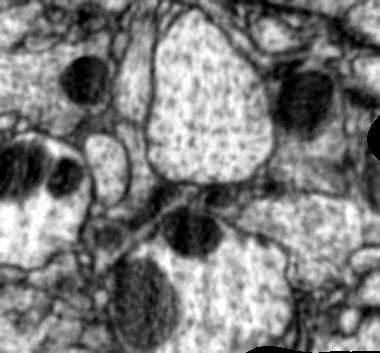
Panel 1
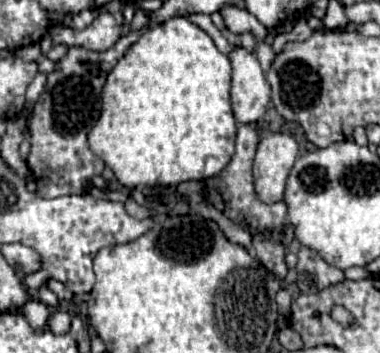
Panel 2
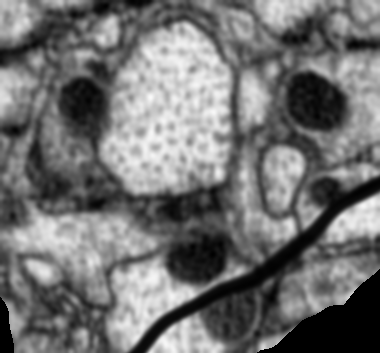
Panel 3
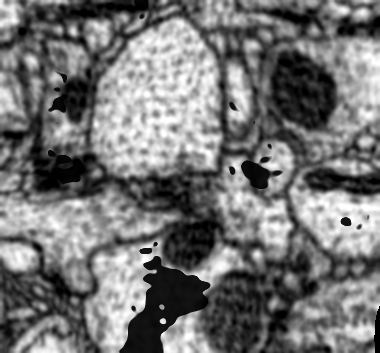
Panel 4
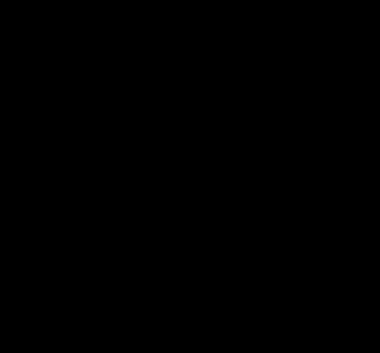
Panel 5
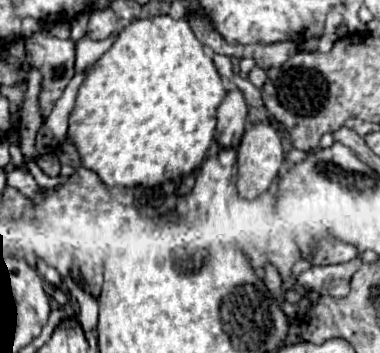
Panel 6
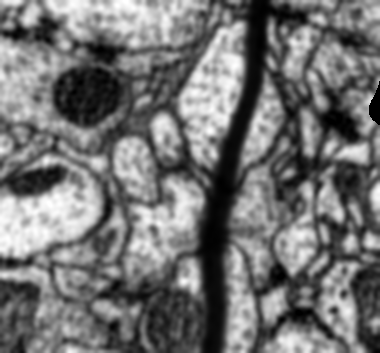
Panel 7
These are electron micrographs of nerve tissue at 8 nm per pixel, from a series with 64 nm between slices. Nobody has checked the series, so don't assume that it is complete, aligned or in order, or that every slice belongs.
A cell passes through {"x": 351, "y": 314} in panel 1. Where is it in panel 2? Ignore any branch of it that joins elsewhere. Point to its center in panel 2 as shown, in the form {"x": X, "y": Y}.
{"x": 36, "y": 313}

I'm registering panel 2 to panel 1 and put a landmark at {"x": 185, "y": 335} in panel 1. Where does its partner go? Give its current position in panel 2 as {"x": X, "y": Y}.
{"x": 203, "y": 339}

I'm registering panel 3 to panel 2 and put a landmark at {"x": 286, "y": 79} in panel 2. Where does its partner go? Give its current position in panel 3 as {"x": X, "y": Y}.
{"x": 298, "y": 92}

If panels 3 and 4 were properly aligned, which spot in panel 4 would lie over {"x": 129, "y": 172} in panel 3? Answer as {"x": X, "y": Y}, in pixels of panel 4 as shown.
{"x": 118, "y": 158}

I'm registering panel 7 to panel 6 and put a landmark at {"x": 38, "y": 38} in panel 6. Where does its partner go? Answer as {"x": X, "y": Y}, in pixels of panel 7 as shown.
{"x": 309, "y": 32}

